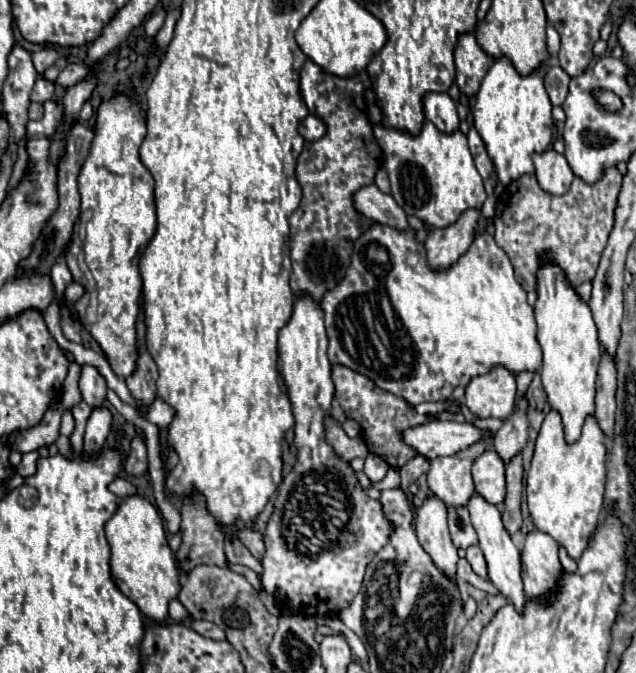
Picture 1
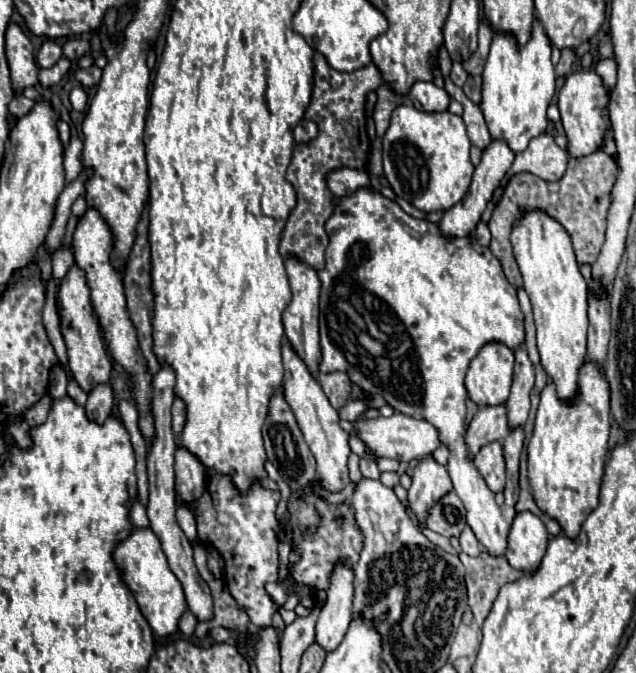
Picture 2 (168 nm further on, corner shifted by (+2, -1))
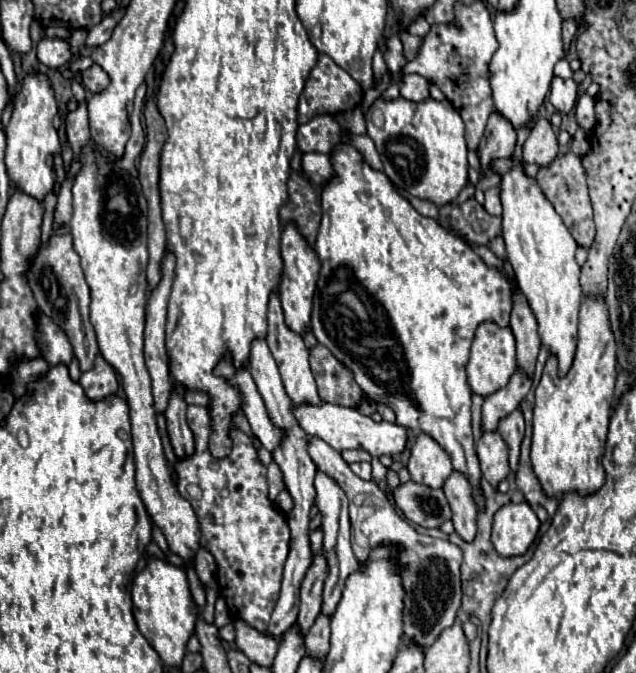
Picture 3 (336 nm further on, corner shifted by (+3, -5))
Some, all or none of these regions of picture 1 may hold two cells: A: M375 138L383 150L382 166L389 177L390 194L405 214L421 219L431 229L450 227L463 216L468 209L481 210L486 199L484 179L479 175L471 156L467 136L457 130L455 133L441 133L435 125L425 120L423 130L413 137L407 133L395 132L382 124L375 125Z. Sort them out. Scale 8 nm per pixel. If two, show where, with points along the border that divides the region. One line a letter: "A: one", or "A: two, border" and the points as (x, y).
A: one

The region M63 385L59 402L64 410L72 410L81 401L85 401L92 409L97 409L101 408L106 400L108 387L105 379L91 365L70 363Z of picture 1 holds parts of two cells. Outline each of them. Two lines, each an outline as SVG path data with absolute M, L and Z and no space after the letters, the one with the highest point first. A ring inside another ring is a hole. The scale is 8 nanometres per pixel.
M74 362L69 364L68 375L63 383L63 390L60 394L59 402L62 408L72 410L75 405L79 405L83 401L81 391L79 389L79 379L81 377L82 366Z
M82 365L81 377L79 379L79 389L83 401L92 409L101 408L106 400L105 379L97 372L97 369L91 365Z

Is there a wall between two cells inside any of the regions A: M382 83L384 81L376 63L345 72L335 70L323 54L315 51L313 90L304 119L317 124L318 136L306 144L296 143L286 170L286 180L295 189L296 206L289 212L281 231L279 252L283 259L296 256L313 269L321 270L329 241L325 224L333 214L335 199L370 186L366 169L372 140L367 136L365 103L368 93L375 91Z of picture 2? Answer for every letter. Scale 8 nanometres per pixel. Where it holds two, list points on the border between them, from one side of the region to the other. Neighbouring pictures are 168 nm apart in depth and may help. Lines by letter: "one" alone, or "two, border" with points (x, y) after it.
A: two, border (365, 171), (351, 166), (333, 168), (324, 177), (324, 182), (335, 198)

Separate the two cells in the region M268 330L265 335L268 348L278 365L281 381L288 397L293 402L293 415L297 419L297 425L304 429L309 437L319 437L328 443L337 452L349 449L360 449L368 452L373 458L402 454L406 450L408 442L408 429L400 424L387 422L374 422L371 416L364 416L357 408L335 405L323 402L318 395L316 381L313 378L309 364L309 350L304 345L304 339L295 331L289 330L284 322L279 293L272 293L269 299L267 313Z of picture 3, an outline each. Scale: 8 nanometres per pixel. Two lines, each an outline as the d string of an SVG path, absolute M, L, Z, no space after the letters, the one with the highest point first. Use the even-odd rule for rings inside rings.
M272 293L269 299L267 313L268 330L265 335L268 348L278 365L281 381L284 389L293 404L321 404L322 398L318 395L316 381L313 378L312 369L309 364L309 350L304 345L304 339L295 331L289 330L284 322L283 310L281 308L279 293Z
M329 402L321 404L294 404L293 415L297 419L297 425L304 429L309 437L319 437L328 443L337 452L349 449L360 449L368 452L373 458L402 454L406 450L408 442L408 429L400 424L387 422L374 422L371 416L364 416L357 408L335 405Z

